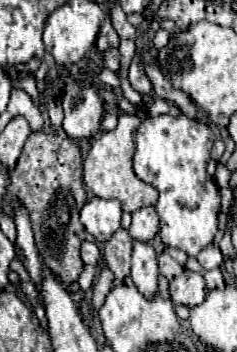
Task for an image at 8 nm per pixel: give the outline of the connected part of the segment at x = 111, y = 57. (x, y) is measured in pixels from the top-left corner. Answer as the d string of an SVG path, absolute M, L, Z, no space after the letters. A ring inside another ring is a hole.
M107 49L107 51L103 51L103 63L105 63L105 67L111 69L113 73L119 73L119 69L121 69L119 49Z

